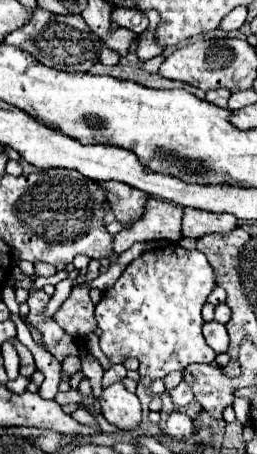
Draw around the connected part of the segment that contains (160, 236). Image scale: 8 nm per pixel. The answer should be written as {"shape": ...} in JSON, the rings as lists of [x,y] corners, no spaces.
{"shape":[[[148,198],[146,214],[132,228],[126,228],[114,236],[114,254],[122,254],[136,242],[170,240],[178,242],[182,222],[182,208],[160,198]]]}

